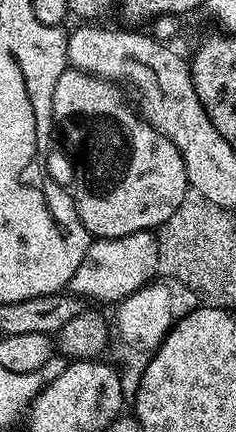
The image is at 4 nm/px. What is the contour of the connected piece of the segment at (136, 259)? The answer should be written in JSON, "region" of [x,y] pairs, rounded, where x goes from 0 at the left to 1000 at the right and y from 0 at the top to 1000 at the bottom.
{"region":[[[648,535],[564,537],[470,556],[386,553],[356,588],[356,606],[322,616],[322,634],[305,634],[297,646],[292,683],[364,699],[436,694],[449,704],[475,701],[470,706],[513,699],[534,685],[593,671],[674,637],[665,634],[669,560],[678,560],[674,549]]]}

